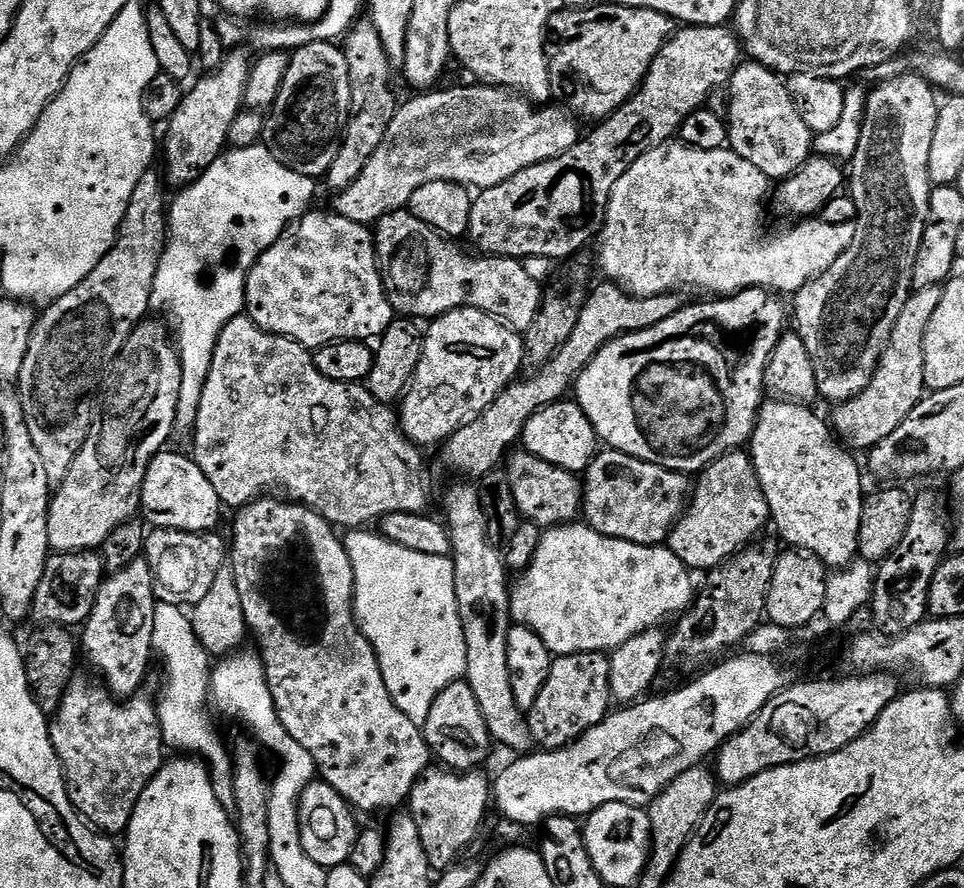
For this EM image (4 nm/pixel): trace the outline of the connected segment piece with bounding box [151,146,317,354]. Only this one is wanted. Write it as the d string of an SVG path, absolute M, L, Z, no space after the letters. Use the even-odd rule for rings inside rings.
M253 146L225 151L198 179L177 191L180 193L167 213L166 243L154 278L151 307L180 324L181 338L189 340L194 351L211 353L222 329L245 311L244 286L249 270L290 225L313 207L316 184L313 177L282 166L267 146Z

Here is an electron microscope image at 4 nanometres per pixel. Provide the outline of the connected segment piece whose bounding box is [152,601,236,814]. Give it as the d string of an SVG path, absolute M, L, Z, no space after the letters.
M157 601L154 608L152 646L155 655L158 658L160 655L162 660L164 680L156 705L165 747L170 750L184 750L186 752L183 753L201 757L209 766L208 776L214 786L214 798L218 798L218 802L228 813L235 813L231 753L227 746L225 748L210 718L212 660L194 634L191 617L179 605Z

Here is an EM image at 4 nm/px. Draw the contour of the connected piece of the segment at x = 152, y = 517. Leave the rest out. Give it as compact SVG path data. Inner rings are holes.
M162 450L152 457L138 494L138 505L152 528L178 529L181 532L213 531L218 522L221 502L209 480L201 473L195 460Z

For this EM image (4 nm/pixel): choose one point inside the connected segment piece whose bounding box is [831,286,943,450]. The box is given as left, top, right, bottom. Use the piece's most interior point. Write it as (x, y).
(898, 384)

